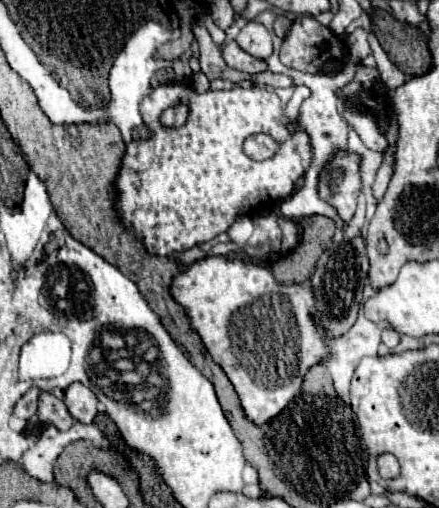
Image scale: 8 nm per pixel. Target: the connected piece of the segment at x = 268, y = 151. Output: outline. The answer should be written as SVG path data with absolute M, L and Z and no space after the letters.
M258 133L249 136L244 141L243 148L248 157L256 161L262 161L272 157L280 149L280 145L270 135Z

